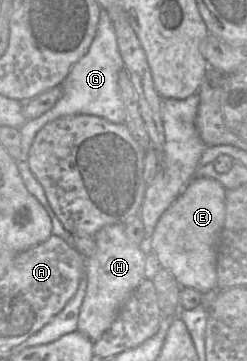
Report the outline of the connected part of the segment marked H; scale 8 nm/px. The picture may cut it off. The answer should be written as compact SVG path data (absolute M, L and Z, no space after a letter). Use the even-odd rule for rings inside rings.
M124 224L105 225L93 236L96 251L86 258L87 289L79 311L77 331L96 342L113 323L123 303L145 278L146 254L129 241Z

